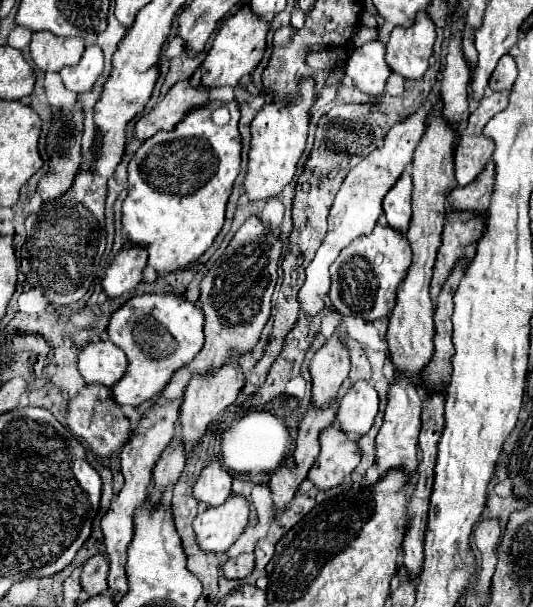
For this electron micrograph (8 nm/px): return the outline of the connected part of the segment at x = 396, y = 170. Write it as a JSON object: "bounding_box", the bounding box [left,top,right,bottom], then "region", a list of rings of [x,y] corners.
{"bounding_box":[299,98,431,314],"region":[[[427,98],[421,108],[411,114],[407,120],[395,124],[389,134],[385,136],[385,144],[377,150],[373,150],[363,162],[359,162],[343,180],[341,190],[335,196],[331,214],[329,214],[329,232],[321,244],[321,248],[317,250],[313,262],[307,266],[307,280],[303,284],[303,288],[299,290],[299,304],[301,310],[307,314],[319,314],[319,310],[323,310],[323,296],[329,294],[329,266],[333,264],[333,260],[339,256],[339,252],[349,246],[349,242],[353,242],[357,236],[361,234],[369,234],[369,230],[373,230],[373,226],[379,220],[381,214],[381,202],[385,198],[385,194],[391,190],[391,186],[397,182],[397,178],[403,174],[405,166],[411,164],[413,160],[413,150],[417,148],[423,132],[425,132],[425,122],[427,122],[427,114],[431,112],[431,98]]]}

